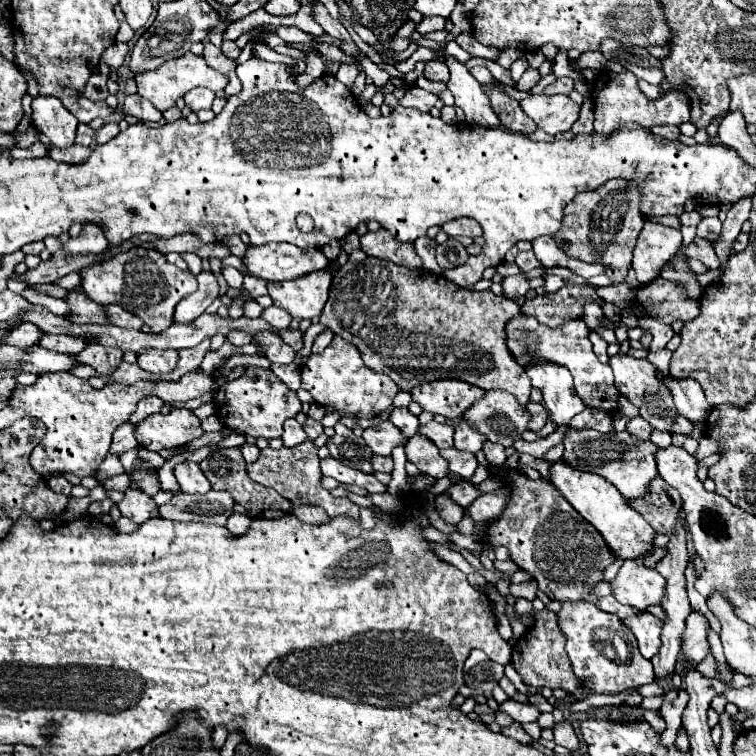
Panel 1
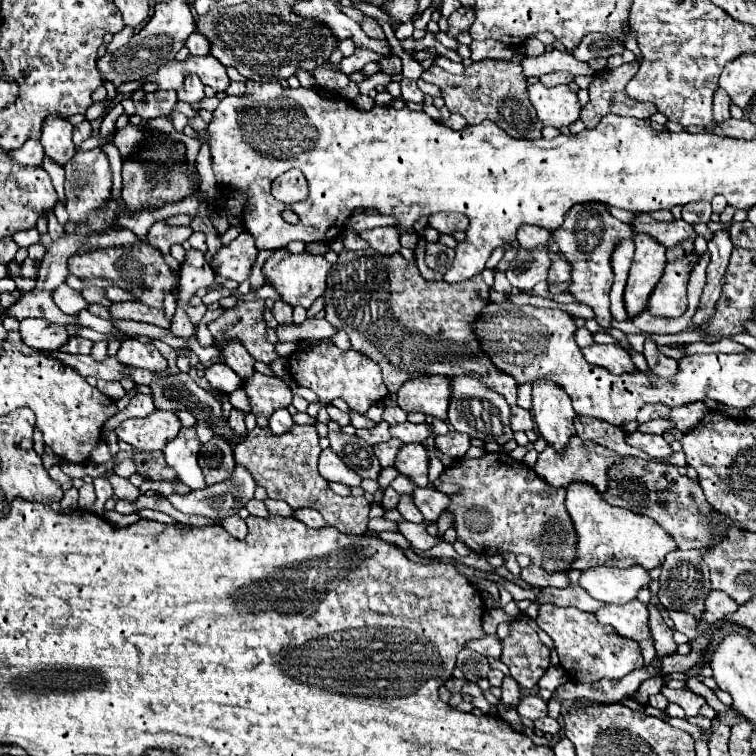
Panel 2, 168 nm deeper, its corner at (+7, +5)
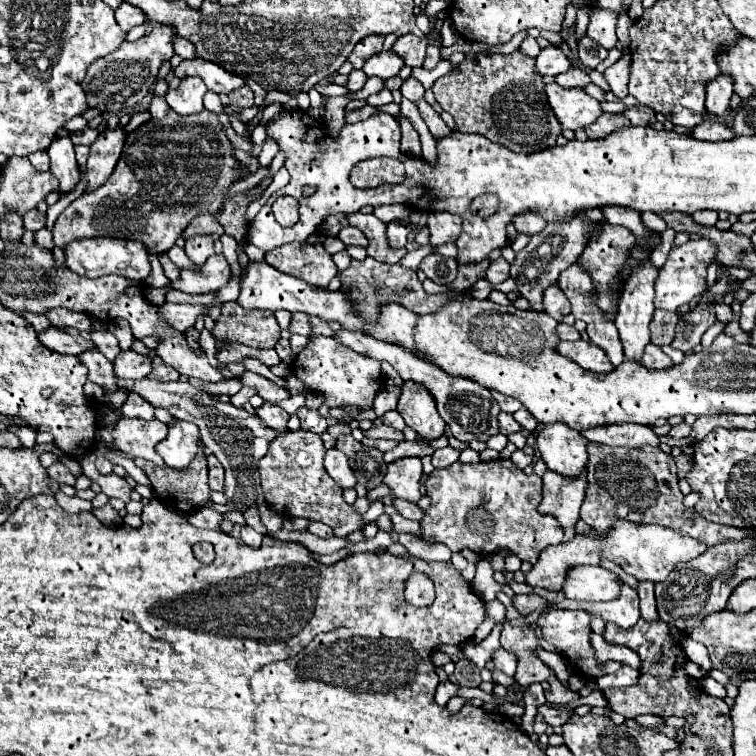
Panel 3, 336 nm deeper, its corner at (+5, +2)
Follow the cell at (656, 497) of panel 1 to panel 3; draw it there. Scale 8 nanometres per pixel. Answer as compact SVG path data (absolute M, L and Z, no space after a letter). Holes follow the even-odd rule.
M588 444L588 478L590 486L586 490L586 500L580 510L580 518L594 530L608 530L612 526L612 516L626 518L638 524L660 524L672 528L680 534L692 536L702 544L716 546L718 542L748 538L754 530L712 524L702 518L694 508L684 506L684 494L678 488L678 474L672 456L664 454L660 448L612 448L604 444Z

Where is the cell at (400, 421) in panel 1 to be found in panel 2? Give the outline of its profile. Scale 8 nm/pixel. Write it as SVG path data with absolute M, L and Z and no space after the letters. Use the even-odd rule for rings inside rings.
M386 407L382 413L382 419L390 425L398 425L398 423L406 421L406 413L400 407Z

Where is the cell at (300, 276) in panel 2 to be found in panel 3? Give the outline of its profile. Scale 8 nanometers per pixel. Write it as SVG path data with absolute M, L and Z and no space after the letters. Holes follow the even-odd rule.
M284 244L266 254L266 262L284 274L328 288L338 266L322 244Z

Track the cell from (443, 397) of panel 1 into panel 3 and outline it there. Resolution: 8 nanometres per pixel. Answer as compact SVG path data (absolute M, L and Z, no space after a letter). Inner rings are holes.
M404 382L398 400L398 412L406 426L414 428L424 440L434 440L444 434L446 422L436 410L434 396L420 382Z

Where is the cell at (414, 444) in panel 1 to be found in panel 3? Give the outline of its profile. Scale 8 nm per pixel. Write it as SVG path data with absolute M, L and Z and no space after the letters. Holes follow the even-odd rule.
M400 458L388 464L384 482L392 488L396 498L418 502L420 500L420 478L422 478L420 458Z

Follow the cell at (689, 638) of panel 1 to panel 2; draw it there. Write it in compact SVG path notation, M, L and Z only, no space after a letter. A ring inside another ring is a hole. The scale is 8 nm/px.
M712 591L706 597L706 613L700 623L718 623L726 615L734 613L736 609L738 609L738 605L730 595L726 595L724 591Z

